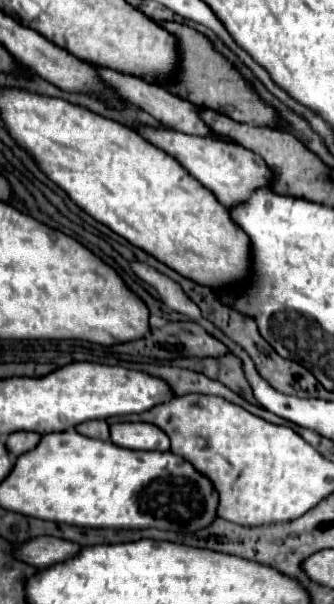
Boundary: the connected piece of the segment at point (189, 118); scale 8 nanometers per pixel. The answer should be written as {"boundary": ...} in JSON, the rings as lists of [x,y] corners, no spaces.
{"boundary":[[[96,67],[96,71],[100,73],[100,77],[112,85],[120,97],[124,97],[126,101],[138,105],[140,109],[144,109],[146,113],[150,113],[154,119],[158,119],[160,123],[164,125],[170,125],[170,129],[178,129],[180,133],[194,133],[194,135],[200,135],[200,137],[218,137],[216,133],[210,133],[210,129],[206,129],[206,123],[202,121],[202,117],[198,117],[198,109],[196,105],[192,105],[190,101],[182,99],[182,97],[176,97],[174,93],[166,91],[164,87],[158,87],[158,85],[150,85],[138,77],[132,77],[132,75],[122,75],[122,73],[116,73],[112,69],[102,69],[102,67]]]}

